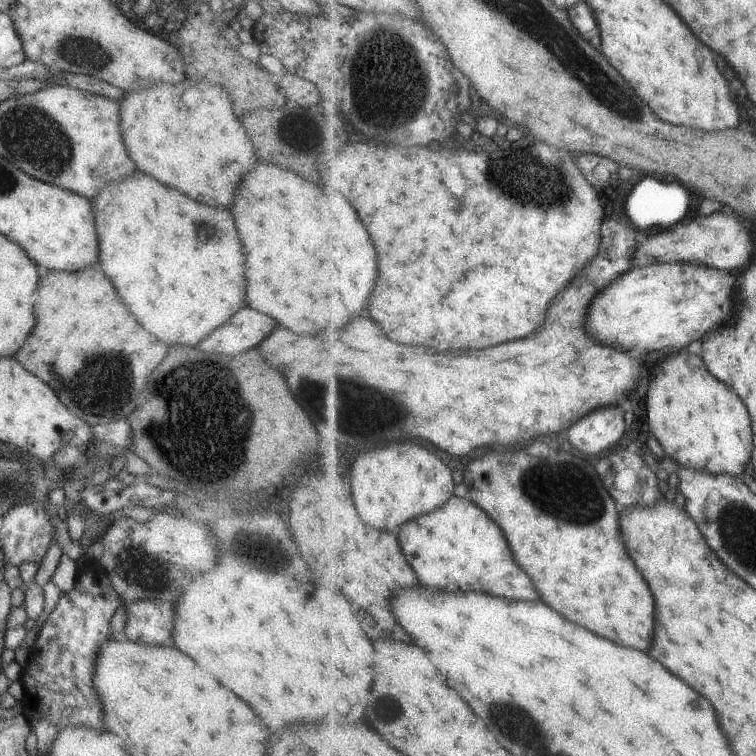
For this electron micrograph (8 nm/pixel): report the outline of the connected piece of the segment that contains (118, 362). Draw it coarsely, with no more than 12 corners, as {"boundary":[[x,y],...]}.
{"boundary":[[96,266],[46,270],[16,360],[86,424],[168,348]]}

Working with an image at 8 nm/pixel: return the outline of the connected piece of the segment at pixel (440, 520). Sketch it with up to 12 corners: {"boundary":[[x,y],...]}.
{"boundary":[[454,495],[400,538],[422,584],[538,600],[486,509]]}

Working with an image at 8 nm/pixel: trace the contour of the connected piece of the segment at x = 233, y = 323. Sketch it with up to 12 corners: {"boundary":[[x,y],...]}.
{"boundary":[[246,304],[194,347],[236,356],[276,320]]}

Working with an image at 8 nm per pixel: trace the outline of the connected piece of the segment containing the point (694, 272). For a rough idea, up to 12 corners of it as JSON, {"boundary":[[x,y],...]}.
{"boundary":[[636,267],[591,304],[604,344],[686,348],[734,312],[723,270]]}

